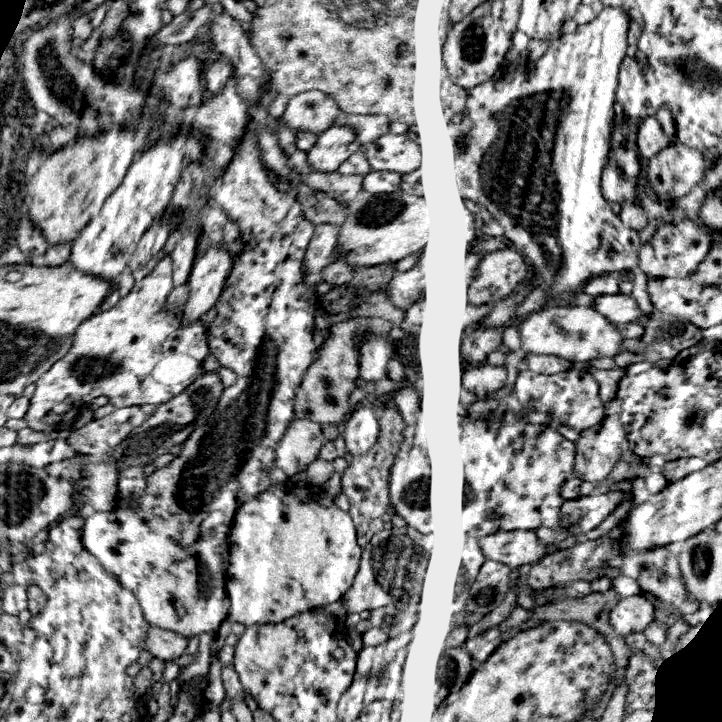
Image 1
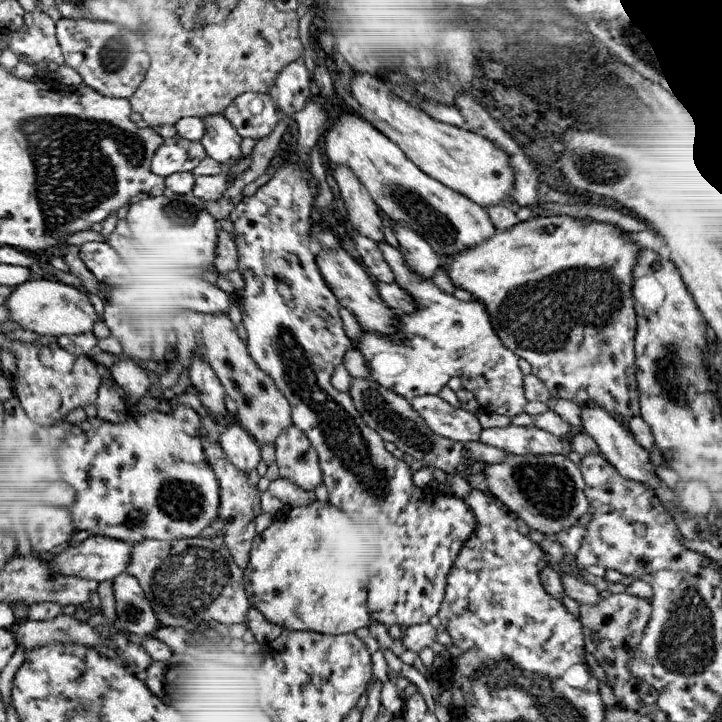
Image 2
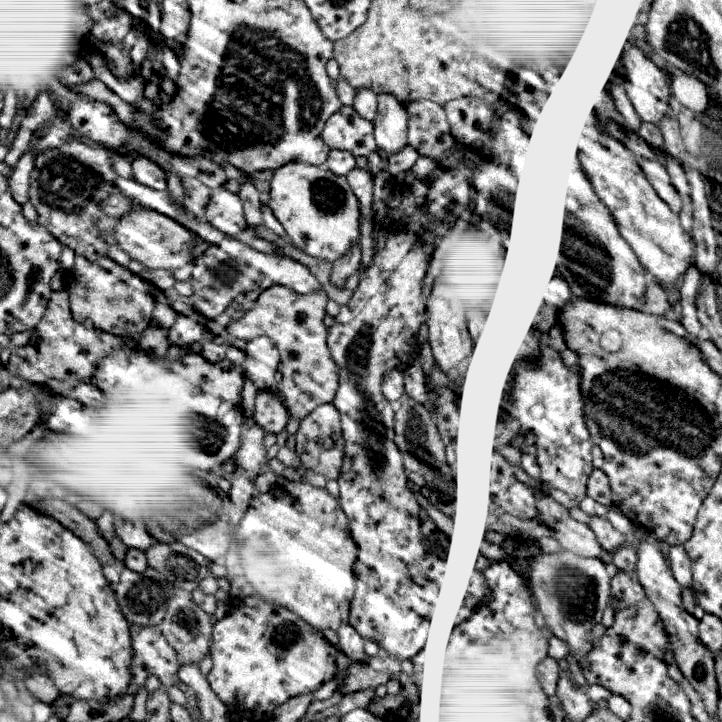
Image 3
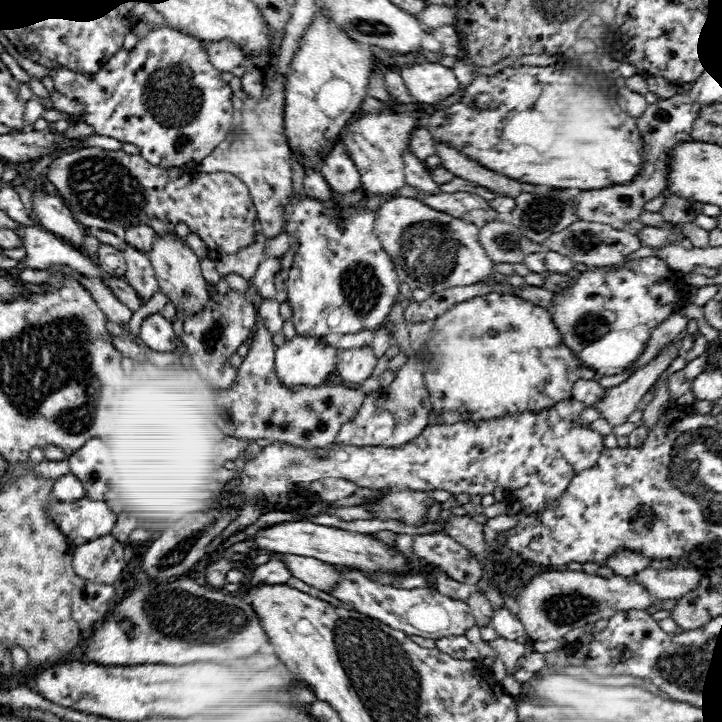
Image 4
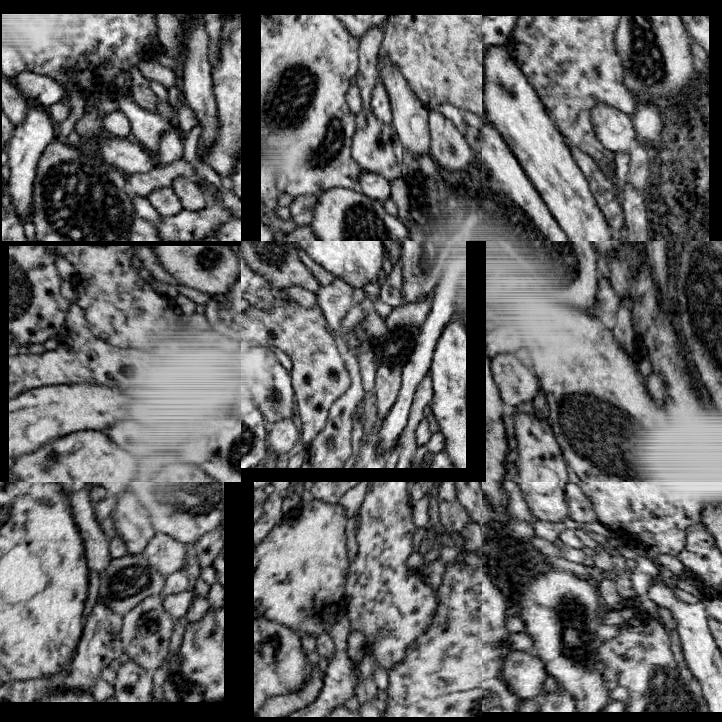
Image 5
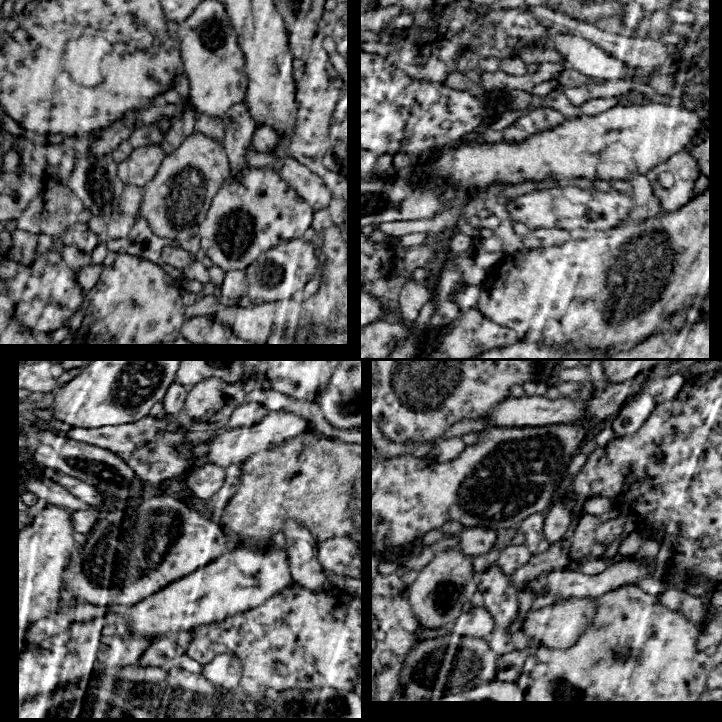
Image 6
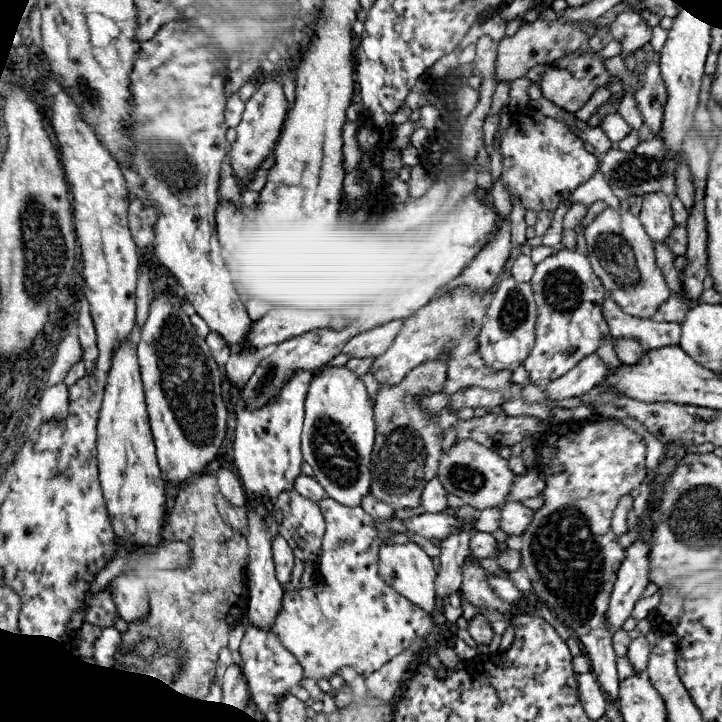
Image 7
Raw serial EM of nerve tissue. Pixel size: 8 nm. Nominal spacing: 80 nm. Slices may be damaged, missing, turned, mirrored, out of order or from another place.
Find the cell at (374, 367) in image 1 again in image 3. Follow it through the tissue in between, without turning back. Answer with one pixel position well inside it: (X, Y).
(262, 357)

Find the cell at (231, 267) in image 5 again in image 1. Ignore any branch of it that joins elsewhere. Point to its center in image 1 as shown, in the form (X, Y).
(577, 333)

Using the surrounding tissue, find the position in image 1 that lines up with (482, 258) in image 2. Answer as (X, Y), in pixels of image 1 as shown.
(91, 280)

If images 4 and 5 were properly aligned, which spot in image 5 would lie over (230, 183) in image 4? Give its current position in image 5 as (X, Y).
(106, 329)

